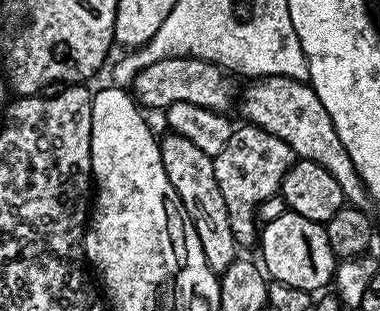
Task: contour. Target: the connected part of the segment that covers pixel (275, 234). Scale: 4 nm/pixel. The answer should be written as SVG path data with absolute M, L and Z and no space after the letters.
M284 212L259 230L258 250L264 256L263 268L273 281L290 283L290 287L302 287L317 291L333 280L338 258L330 251L326 231L319 221L302 219L297 213Z

